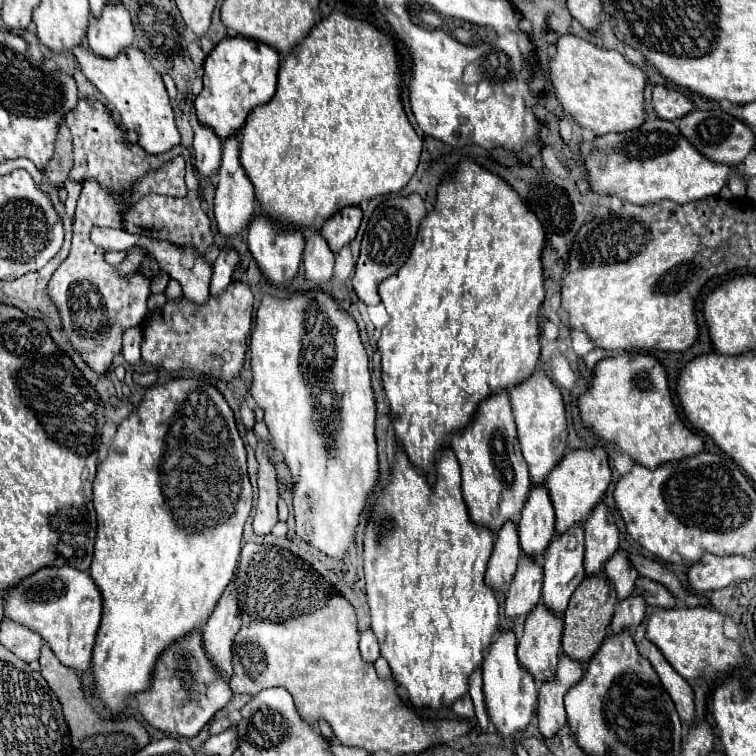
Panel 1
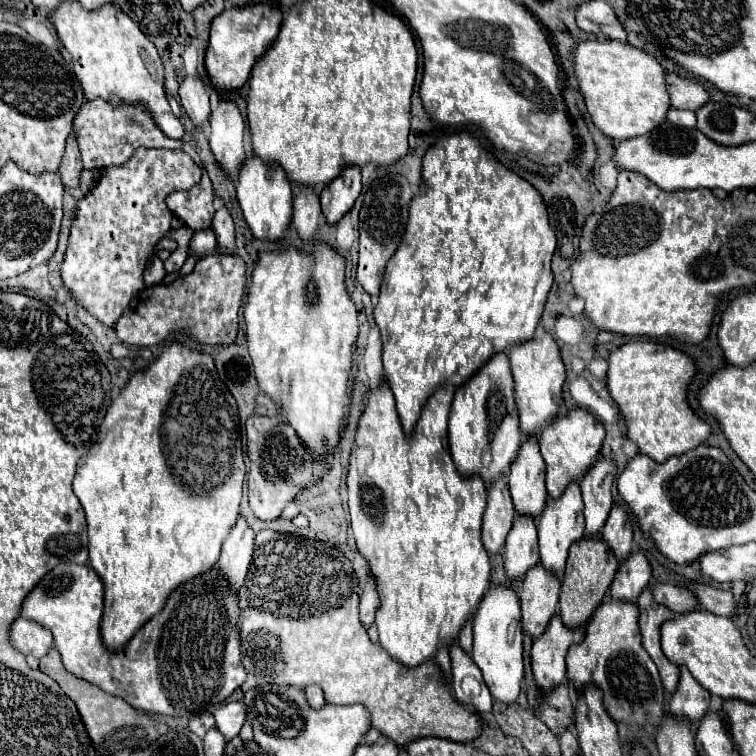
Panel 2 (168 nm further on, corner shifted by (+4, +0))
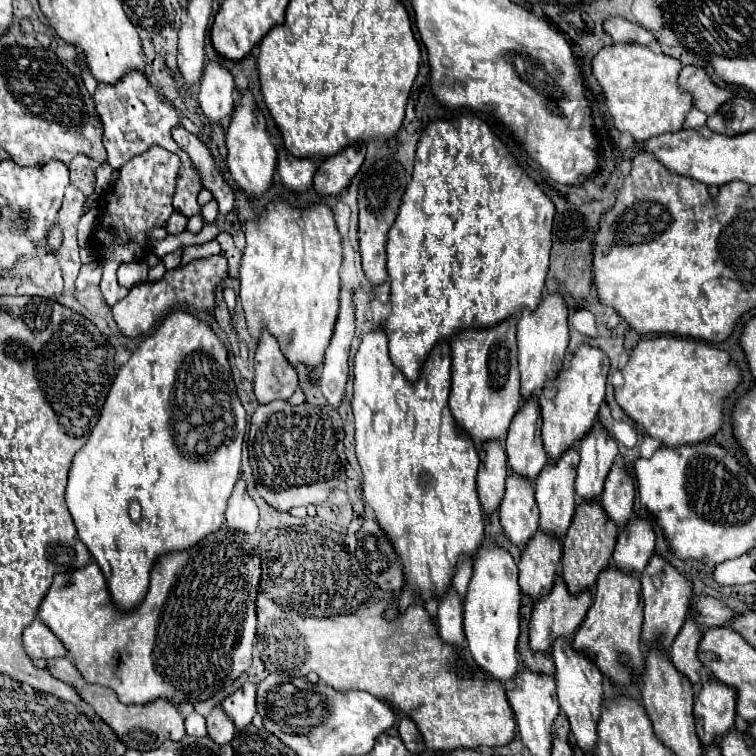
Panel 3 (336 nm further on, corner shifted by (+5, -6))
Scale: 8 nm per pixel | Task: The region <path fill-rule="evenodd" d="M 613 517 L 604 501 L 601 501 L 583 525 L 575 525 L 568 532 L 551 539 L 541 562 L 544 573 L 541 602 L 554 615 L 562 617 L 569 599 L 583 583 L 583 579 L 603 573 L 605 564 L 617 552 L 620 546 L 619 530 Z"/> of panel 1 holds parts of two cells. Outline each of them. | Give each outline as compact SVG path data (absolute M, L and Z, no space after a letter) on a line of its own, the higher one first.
M601 501L583 524L585 577L603 573L605 564L620 546L619 530L613 517Z
M575 525L568 532L551 539L541 565L544 573L541 602L554 615L562 617L567 610L569 599L585 579L583 525Z

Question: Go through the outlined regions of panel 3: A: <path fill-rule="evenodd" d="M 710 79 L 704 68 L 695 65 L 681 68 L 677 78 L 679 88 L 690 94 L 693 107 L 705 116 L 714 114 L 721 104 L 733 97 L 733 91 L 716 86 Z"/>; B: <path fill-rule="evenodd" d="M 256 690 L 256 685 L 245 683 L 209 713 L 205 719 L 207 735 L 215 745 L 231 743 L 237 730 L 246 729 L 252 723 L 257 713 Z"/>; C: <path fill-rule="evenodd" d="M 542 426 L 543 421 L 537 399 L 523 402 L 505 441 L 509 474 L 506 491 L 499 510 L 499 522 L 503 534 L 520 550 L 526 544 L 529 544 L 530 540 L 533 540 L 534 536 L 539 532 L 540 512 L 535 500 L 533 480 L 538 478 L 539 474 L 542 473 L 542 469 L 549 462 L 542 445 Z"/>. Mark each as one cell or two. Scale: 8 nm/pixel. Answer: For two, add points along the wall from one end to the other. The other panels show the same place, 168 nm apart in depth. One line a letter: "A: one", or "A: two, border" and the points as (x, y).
A: one
B: two, border (221, 706), (225, 716), (237, 729)
C: two, border (509, 471), (511, 470), (521, 477), (526, 477), (532, 481)

